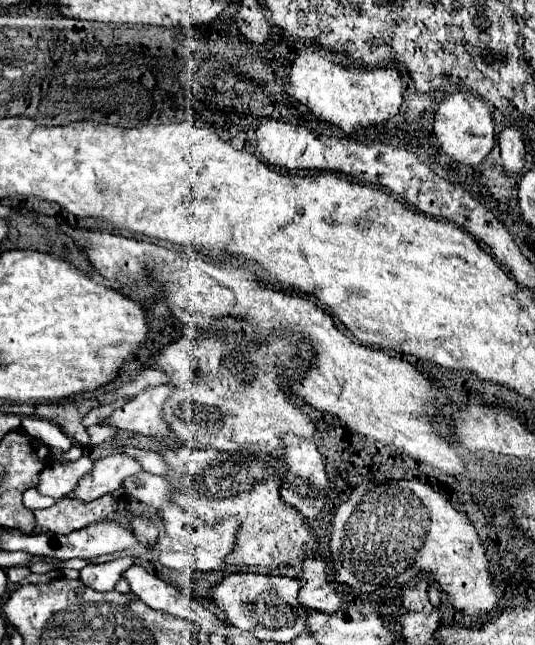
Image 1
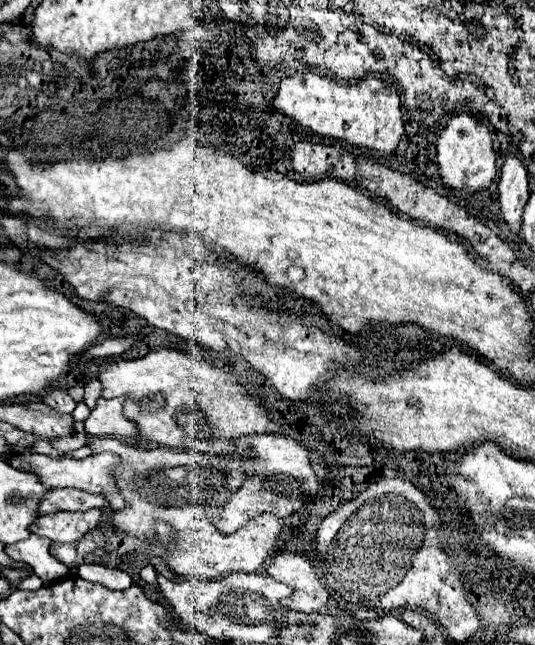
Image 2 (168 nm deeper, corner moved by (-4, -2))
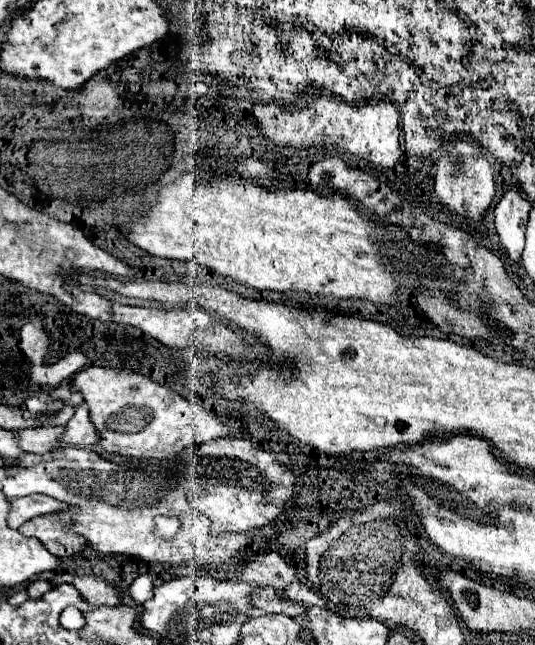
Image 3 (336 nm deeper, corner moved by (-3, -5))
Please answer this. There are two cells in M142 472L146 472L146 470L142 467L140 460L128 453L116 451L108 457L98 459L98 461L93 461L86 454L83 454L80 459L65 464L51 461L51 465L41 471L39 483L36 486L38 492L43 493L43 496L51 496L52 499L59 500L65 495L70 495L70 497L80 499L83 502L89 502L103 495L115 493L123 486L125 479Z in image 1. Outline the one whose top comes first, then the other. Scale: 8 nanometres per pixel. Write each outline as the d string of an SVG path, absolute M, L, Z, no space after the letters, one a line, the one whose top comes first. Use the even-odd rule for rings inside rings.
M118 452L95 461L93 470L82 477L79 486L70 493L70 497L83 502L115 493L123 486L125 479L146 472L140 460L131 454Z
M83 454L76 461L60 464L51 461L51 465L41 471L37 490L52 499L59 500L65 495L70 495L79 486L84 475L91 472L95 466L95 460Z

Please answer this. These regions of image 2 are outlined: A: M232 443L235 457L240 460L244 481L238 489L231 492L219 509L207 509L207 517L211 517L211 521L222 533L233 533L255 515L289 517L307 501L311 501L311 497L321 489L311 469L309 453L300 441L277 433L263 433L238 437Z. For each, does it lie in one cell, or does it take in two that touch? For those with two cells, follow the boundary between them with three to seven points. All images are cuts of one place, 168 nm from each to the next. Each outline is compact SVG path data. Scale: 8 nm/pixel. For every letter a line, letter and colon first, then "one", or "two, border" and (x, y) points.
A: one

